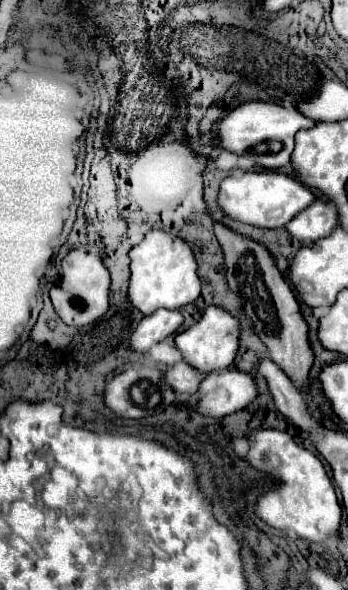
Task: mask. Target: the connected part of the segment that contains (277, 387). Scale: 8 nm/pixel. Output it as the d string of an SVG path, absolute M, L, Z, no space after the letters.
M265 356L257 360L257 372L267 380L267 388L271 392L273 402L279 408L279 412L285 414L287 418L291 418L303 430L309 430L313 420L307 412L307 406L305 406L299 390L293 386L289 376L285 376L285 372L271 358L265 358Z

